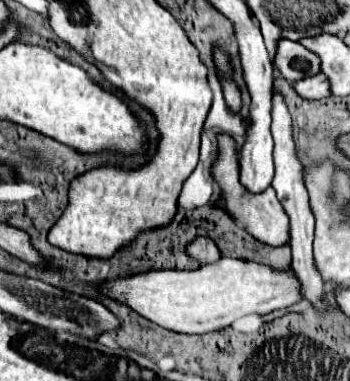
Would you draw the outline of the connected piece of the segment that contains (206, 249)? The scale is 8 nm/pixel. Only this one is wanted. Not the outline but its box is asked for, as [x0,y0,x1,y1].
[189,237,221,263]

